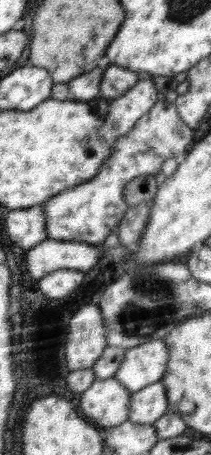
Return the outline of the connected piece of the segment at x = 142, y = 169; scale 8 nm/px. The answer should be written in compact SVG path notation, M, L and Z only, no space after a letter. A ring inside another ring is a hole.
M167 100L159 101L159 105L155 105L155 109L151 108L151 113L147 112L147 117L139 121L139 129L135 129L127 141L119 141L114 146L112 157L104 162L97 176L89 182L66 189L43 204L47 211L47 237L97 246L107 235L117 234L118 226L129 210L123 199L125 185L139 176L156 177L167 159L185 158L193 145L192 138L193 131L181 120L176 105Z

